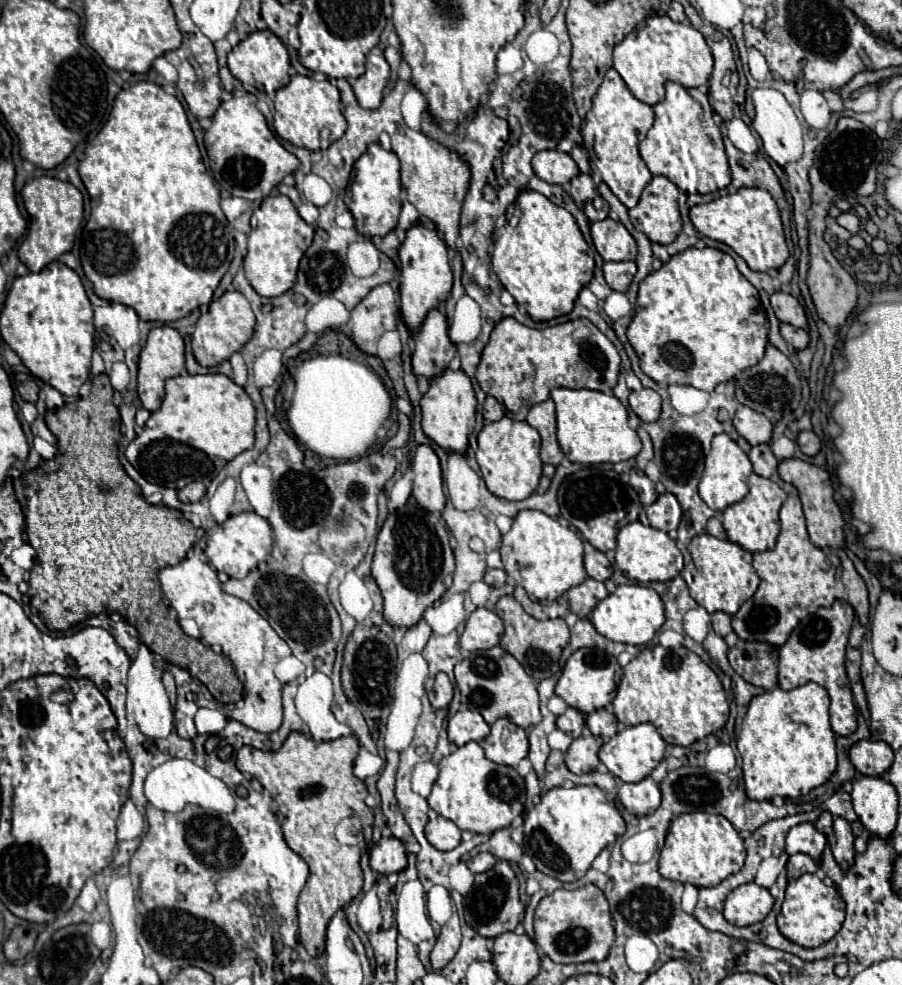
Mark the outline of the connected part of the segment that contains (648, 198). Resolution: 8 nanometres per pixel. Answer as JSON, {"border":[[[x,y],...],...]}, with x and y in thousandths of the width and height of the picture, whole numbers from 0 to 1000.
{"border":[[[723,180],[712,194],[710,206],[698,212],[703,232],[712,235],[721,245],[743,249],[756,235],[752,214],[752,190],[738,180]]]}

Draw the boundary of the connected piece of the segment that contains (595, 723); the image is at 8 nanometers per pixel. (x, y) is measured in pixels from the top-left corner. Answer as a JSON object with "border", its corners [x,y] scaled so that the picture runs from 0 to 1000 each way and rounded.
{"border":[[[663,720],[650,728],[650,736],[656,742],[656,746],[663,746],[667,750],[676,750],[683,746],[685,732],[676,720]]]}

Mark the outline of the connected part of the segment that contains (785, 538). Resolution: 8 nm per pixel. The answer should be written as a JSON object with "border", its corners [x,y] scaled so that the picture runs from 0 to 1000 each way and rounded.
{"border":[[[867,490],[874,507],[865,519],[867,539],[856,559],[836,561],[836,578],[843,586],[843,596],[816,624],[812,624],[812,637],[823,651],[845,651],[865,657],[876,647],[876,641],[887,632],[887,626],[900,624],[909,616],[922,616],[925,610],[938,610],[947,616],[956,635],[962,635],[965,614],[962,600],[949,578],[942,578],[942,568],[936,557],[909,557],[898,551],[885,507],[882,494]]]}

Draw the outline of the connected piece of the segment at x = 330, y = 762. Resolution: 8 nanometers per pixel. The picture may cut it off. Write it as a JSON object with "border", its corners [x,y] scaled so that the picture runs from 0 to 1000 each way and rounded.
{"border":[[[322,744],[308,762],[286,762],[268,758],[262,766],[262,779],[286,791],[302,811],[308,815],[308,834],[313,838],[319,860],[330,866],[344,880],[341,896],[330,911],[330,951],[344,972],[355,972],[361,961],[361,939],[368,929],[386,919],[401,905],[399,862],[377,858],[370,850],[373,838],[381,829],[397,829],[401,836],[412,836],[412,823],[406,819],[406,797],[390,785],[399,754],[392,746],[370,752],[348,754],[335,744]]]}

